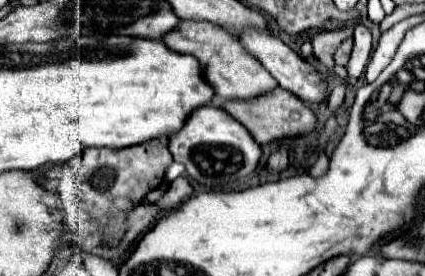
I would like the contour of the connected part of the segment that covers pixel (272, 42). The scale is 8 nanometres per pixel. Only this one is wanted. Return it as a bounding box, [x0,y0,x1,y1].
[239,30,327,102]

